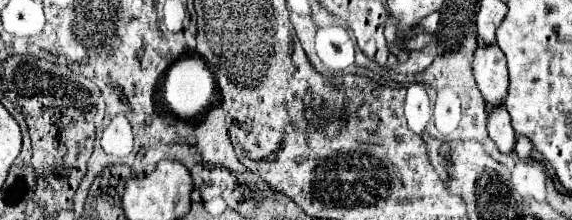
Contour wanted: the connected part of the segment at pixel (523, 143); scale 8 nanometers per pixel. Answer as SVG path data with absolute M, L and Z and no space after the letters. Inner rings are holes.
M518 137L518 141L516 141L516 155L520 159L530 159L532 157L532 151L534 151L532 143L526 137Z

